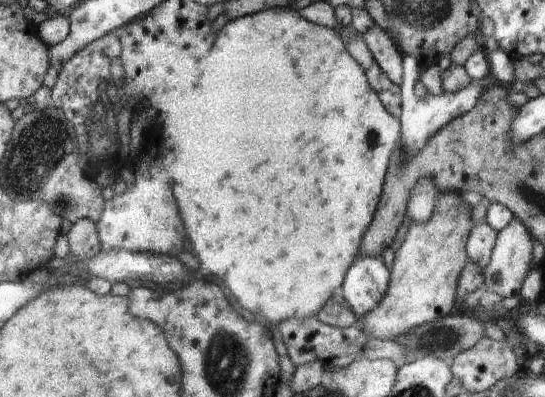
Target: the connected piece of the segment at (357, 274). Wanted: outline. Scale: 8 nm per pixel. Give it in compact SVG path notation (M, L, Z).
M357 257L341 284L343 298L358 318L373 312L387 288L390 271L382 258Z

